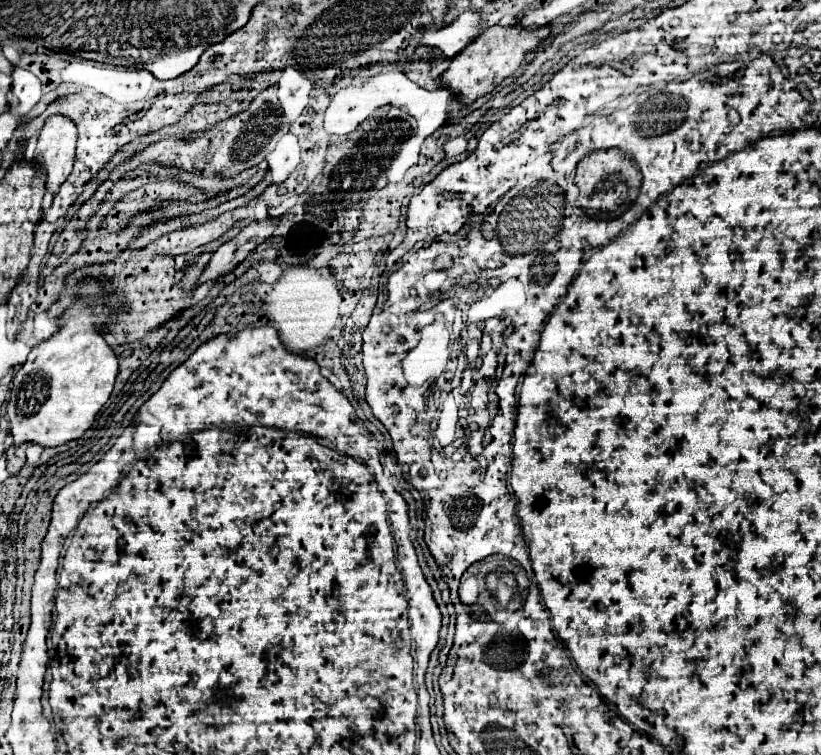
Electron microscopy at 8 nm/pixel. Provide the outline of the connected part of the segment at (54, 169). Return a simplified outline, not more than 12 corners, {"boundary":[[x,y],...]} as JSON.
{"boundary":[[71,118],[45,120],[35,162],[47,170],[55,194],[75,158],[77,130]]}

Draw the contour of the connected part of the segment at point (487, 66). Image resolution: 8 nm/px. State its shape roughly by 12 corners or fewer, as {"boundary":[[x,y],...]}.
{"boundary":[[491,26],[443,72],[465,104],[547,42],[551,26]]}

